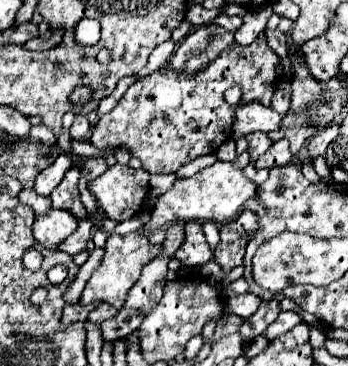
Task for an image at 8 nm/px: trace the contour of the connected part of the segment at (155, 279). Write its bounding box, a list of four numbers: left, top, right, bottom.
[101,223,185,339]

